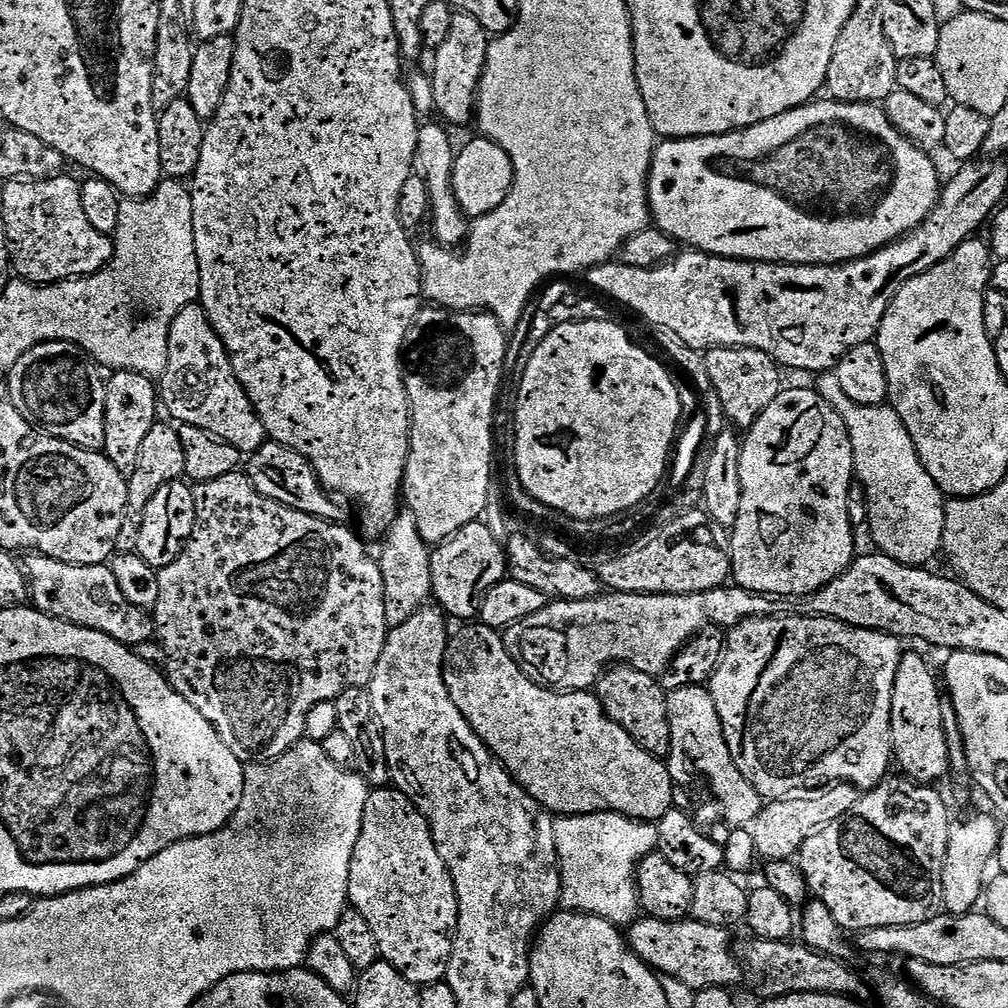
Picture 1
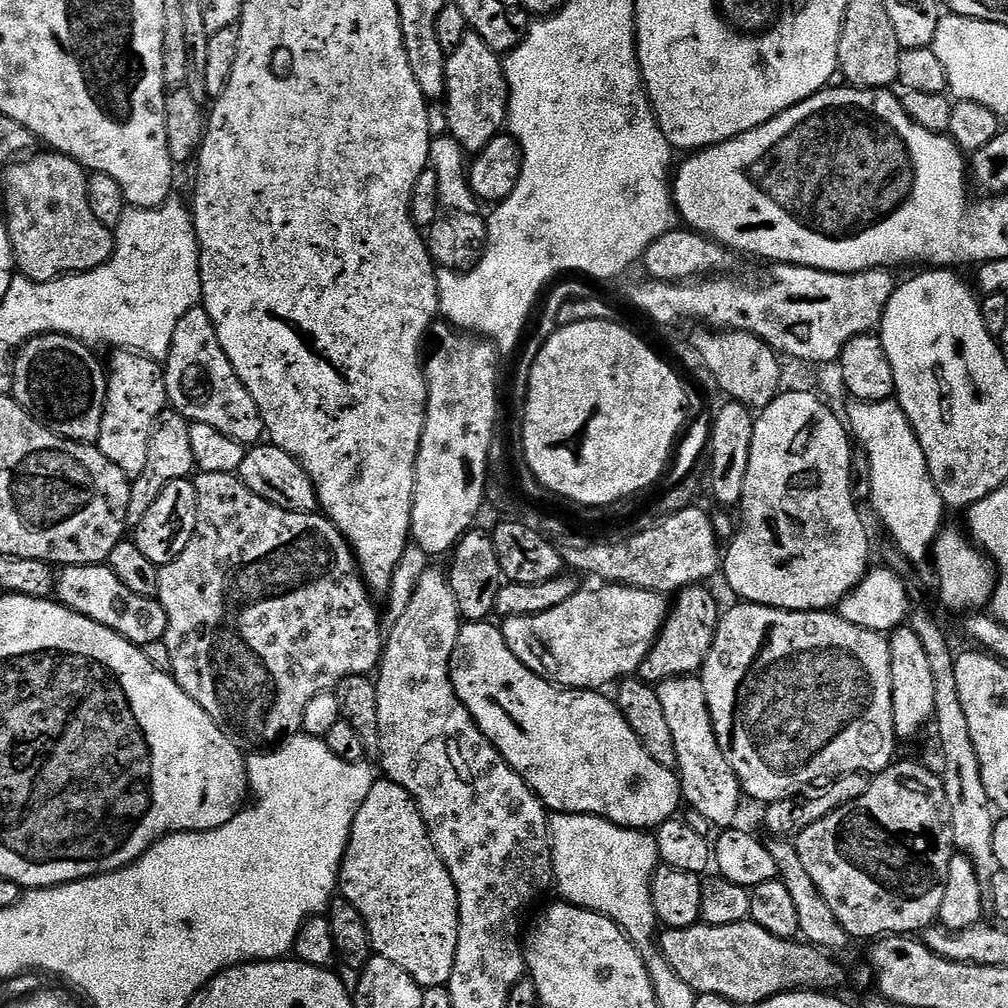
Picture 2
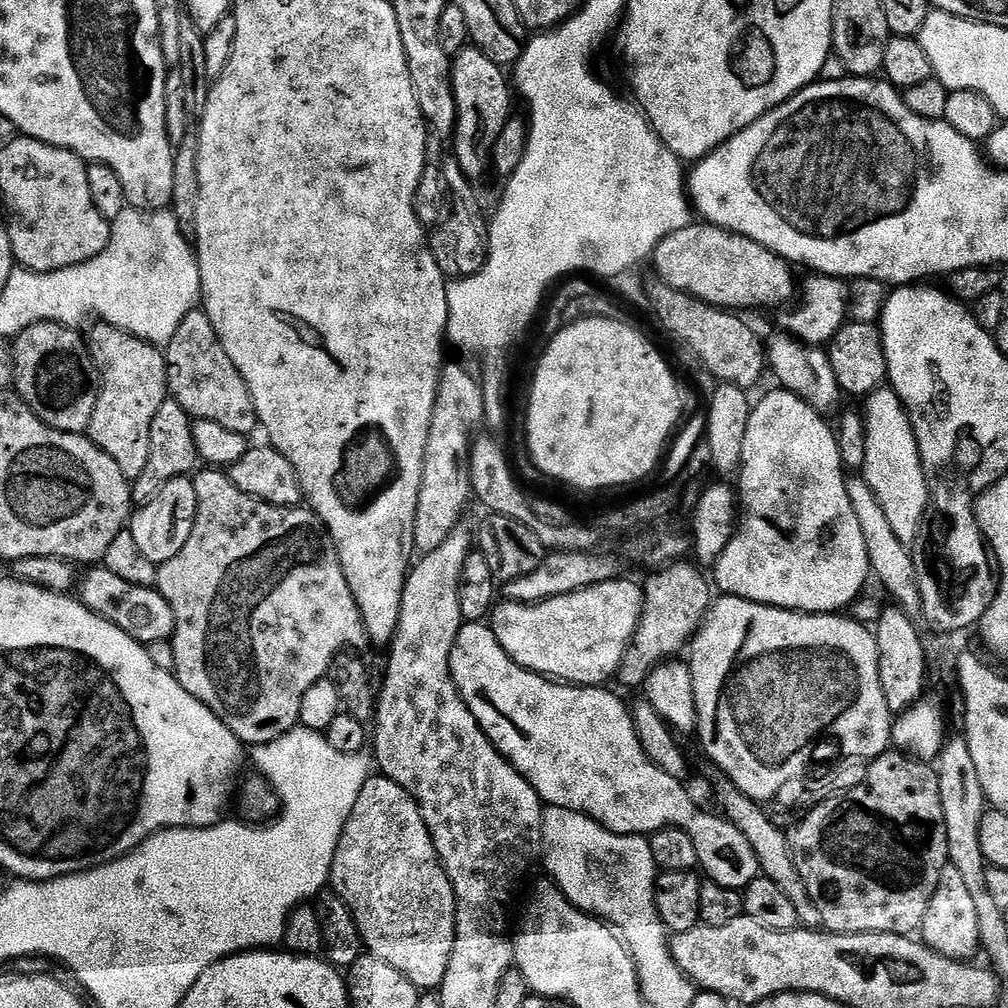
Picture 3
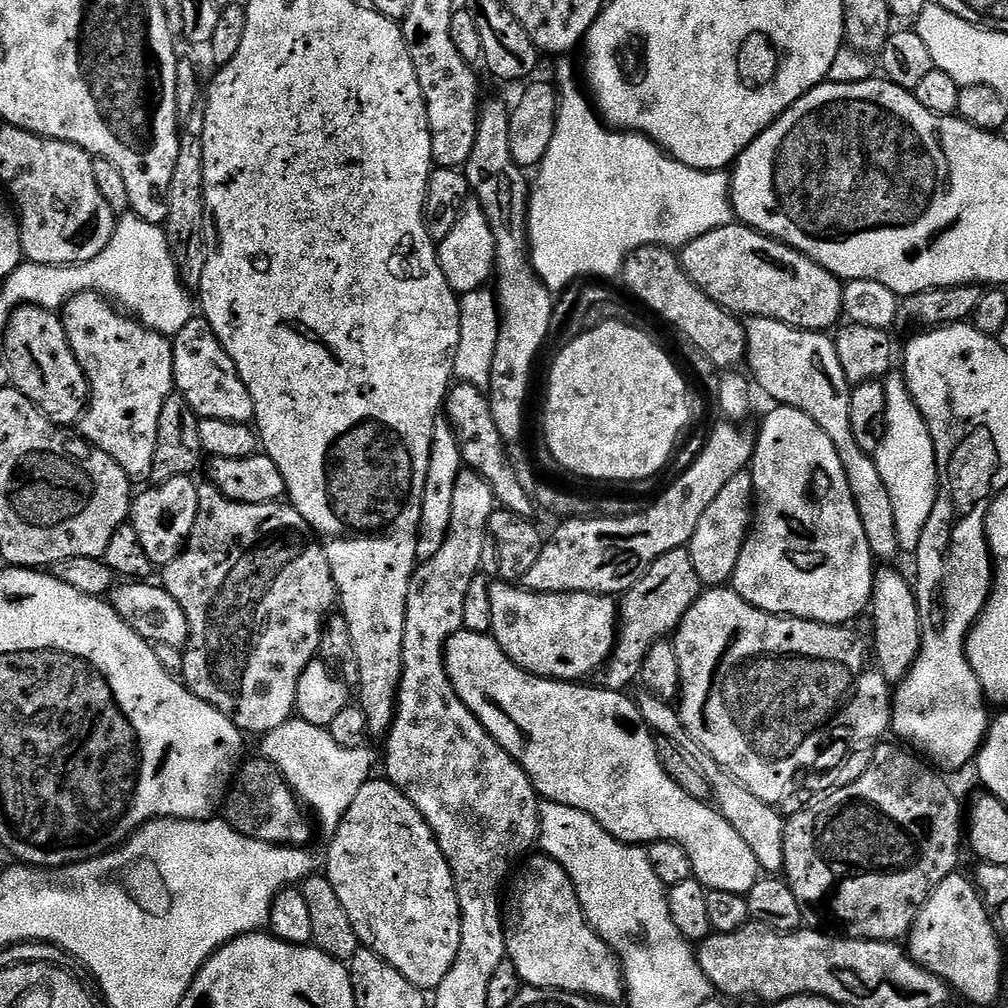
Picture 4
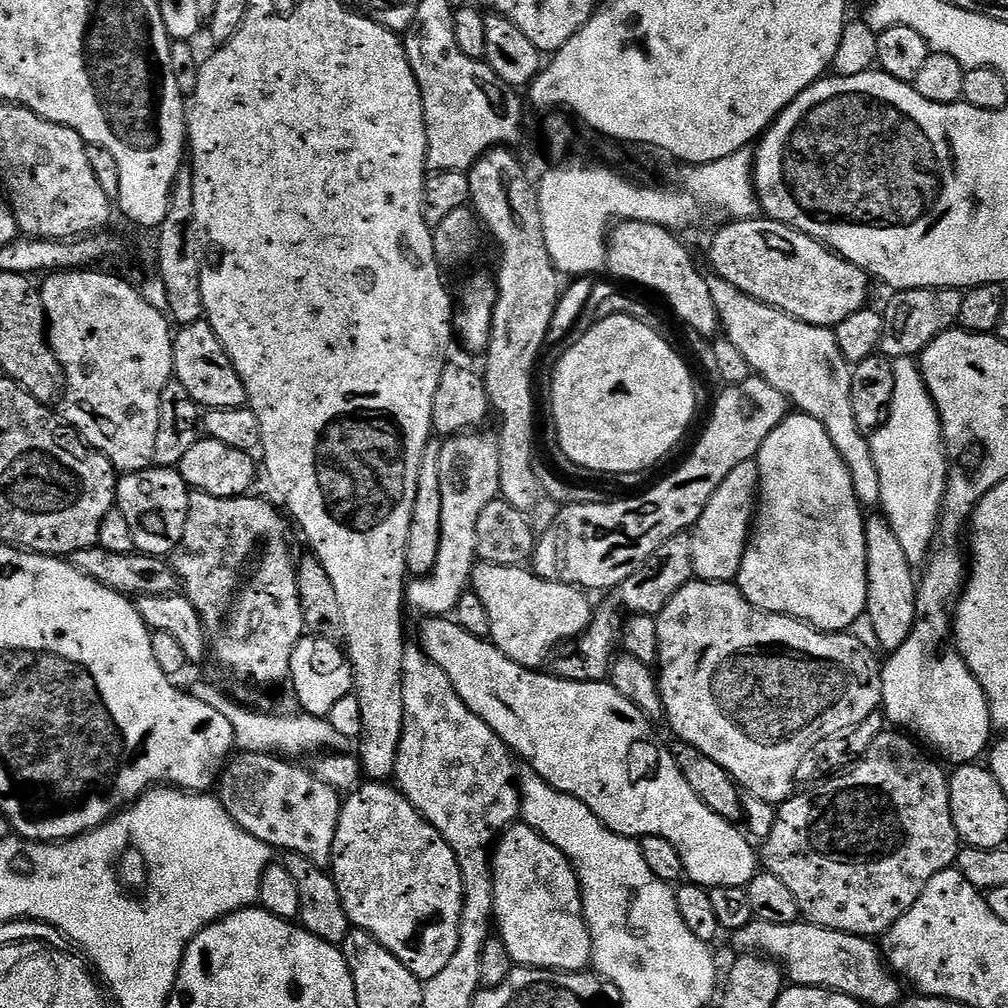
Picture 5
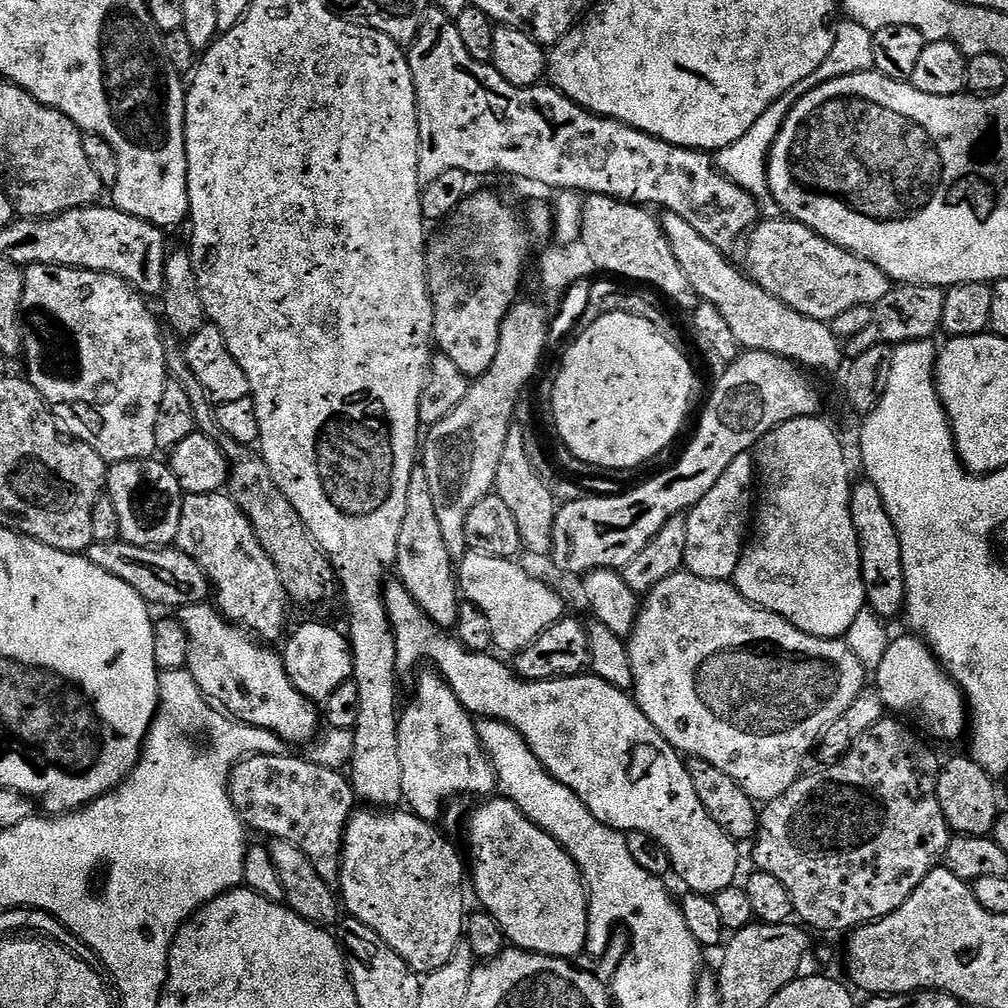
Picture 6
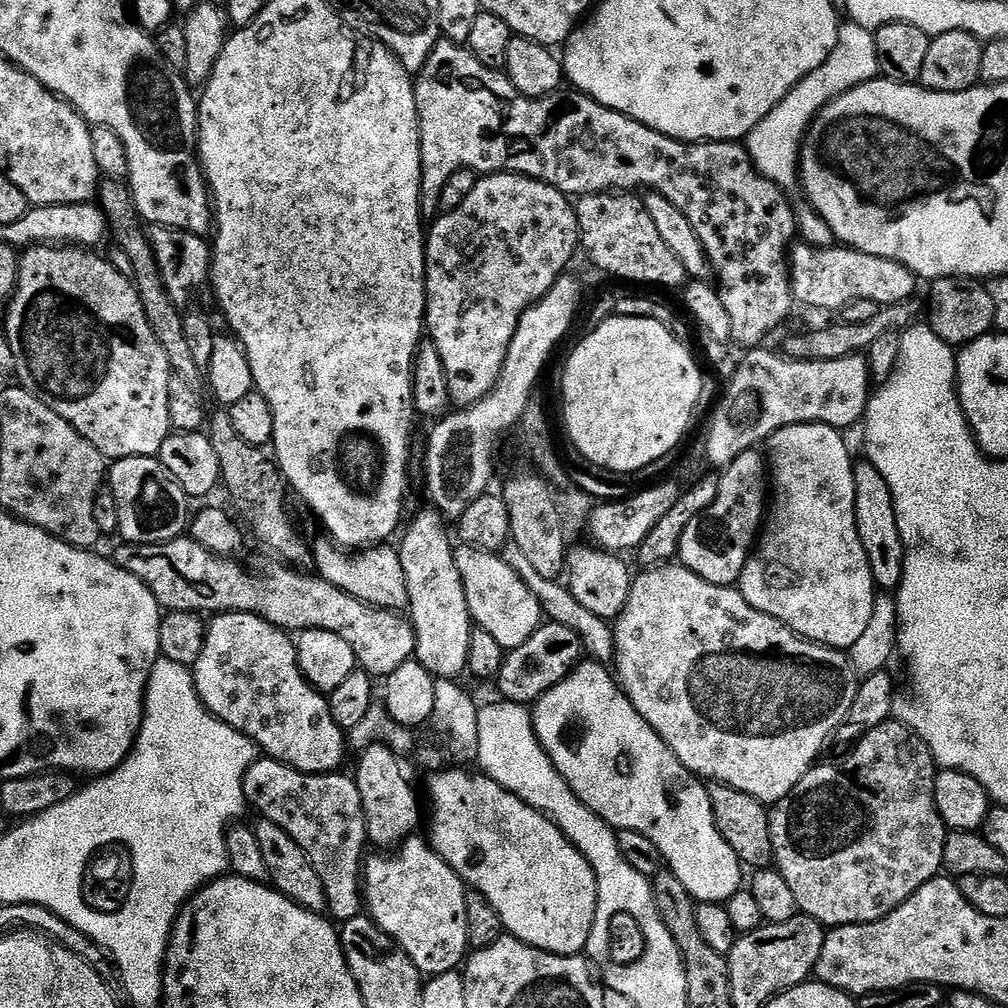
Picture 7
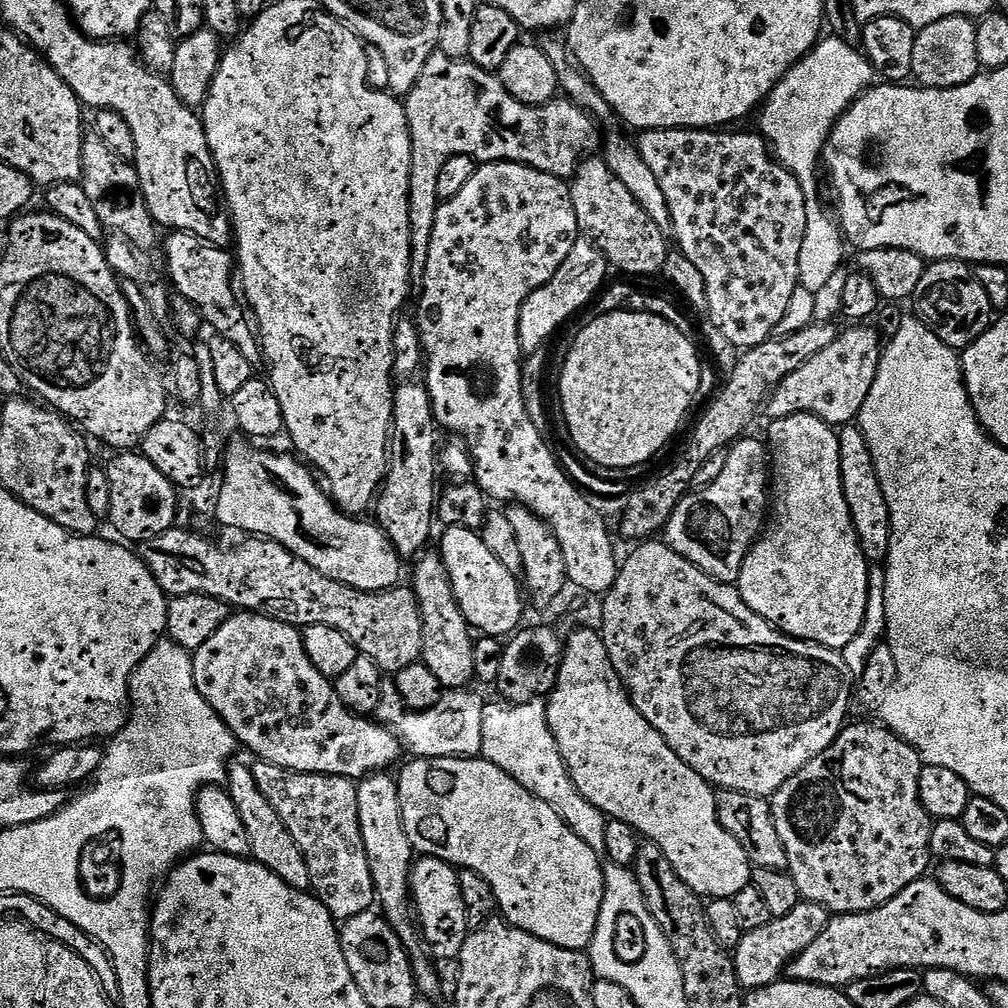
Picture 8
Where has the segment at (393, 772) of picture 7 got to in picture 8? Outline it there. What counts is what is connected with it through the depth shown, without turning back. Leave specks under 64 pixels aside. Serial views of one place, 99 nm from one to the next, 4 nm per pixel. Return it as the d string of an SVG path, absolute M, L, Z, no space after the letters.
M377 774L359 781L356 793L360 807L358 820L362 826L362 842L366 846L366 858L370 862L370 874L374 878L379 907L382 909L384 919L396 931L398 938L404 943L404 949L408 951L419 995L436 996L440 992L440 976L436 973L437 965L430 959L418 931L417 921L414 919L412 902L414 853L410 838L406 834L406 826L402 822L400 786L393 777L392 780L390 777L388 774Z

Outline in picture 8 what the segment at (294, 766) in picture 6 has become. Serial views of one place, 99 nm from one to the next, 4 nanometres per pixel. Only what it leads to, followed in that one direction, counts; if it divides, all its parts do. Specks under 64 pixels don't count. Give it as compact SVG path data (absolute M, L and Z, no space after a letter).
M263 762L253 763L251 769L258 790L266 794L266 802L278 810L278 818L286 822L286 830L298 842L298 850L302 850L306 866L310 866L311 891L316 899L324 903L338 922L373 911L376 887L362 842L357 785L341 776L291 772Z

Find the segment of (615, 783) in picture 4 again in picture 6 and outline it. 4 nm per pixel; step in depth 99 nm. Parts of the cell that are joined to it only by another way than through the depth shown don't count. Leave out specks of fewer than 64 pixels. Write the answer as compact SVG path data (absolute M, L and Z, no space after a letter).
M399 582L385 583L384 605L396 636L397 673L413 671L417 667L416 652L428 652L427 663L448 681L464 709L476 718L504 720L511 728L518 730L544 769L555 780L562 782L562 786L574 790L574 794L586 802L590 814L594 814L598 822L625 834L650 834L650 838L662 842L662 846L666 846L666 854L670 854L672 872L684 879L685 889L715 894L737 883L736 871L740 868L737 841L729 838L718 822L706 814L706 806L702 806L694 790L694 782L690 782L685 757L672 748L666 738L662 738L660 731L652 725L650 718L646 718L646 714L642 714L629 693L591 674L564 676L561 680L524 680L509 665L507 668L502 661L495 660L495 655L471 652L462 647L455 635L449 634L428 617L426 610L414 602L414 598Z

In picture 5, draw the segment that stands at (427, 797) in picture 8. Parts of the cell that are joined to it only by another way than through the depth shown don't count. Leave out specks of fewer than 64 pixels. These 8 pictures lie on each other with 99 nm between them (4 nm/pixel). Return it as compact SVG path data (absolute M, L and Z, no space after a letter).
M517 822L512 827L507 828L502 833L499 840L494 845L492 853L492 910L494 913L494 924L498 929L501 942L510 950L510 958L513 965L526 968L551 968L553 972L582 972L592 963L592 939L588 933L588 924L584 920L584 901L580 899L580 883L576 880L576 872L572 869L572 864L558 846L554 846L542 834L538 834L526 823Z

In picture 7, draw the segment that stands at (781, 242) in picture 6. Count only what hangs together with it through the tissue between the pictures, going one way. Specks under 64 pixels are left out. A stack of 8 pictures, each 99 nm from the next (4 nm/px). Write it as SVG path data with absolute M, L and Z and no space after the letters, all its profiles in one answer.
M803 242L797 243L790 252L790 271L795 303L821 308L824 312L839 313L855 300L887 306L901 304L917 295L918 277L909 268L890 258L878 258L847 246L815 248Z

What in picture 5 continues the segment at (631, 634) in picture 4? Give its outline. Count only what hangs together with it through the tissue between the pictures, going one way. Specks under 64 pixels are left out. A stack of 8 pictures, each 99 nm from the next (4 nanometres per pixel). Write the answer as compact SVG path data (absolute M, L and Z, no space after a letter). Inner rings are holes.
M681 534L670 538L626 582L622 582L619 588L615 589L612 605L609 608L597 607L592 613L592 623L587 630L576 637L575 640L557 647L546 661L546 668L553 676L559 680L569 680L570 682L590 682L599 684L609 679L612 671L612 661L618 652L620 634L626 619L625 613L633 616L654 616L660 615L660 611L694 579L692 570L692 555L690 546L692 537L688 534ZM620 607L625 608L625 613L620 613Z

